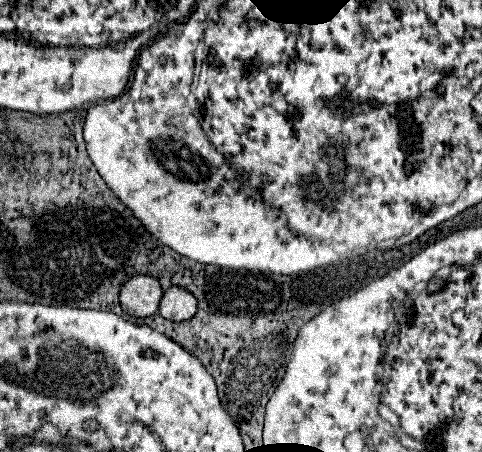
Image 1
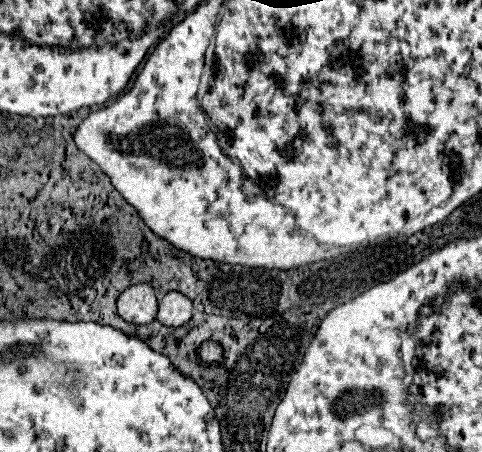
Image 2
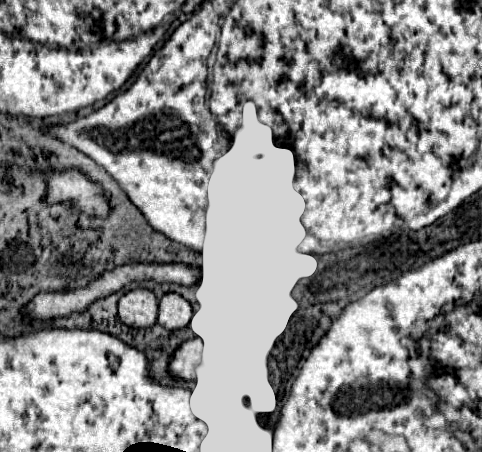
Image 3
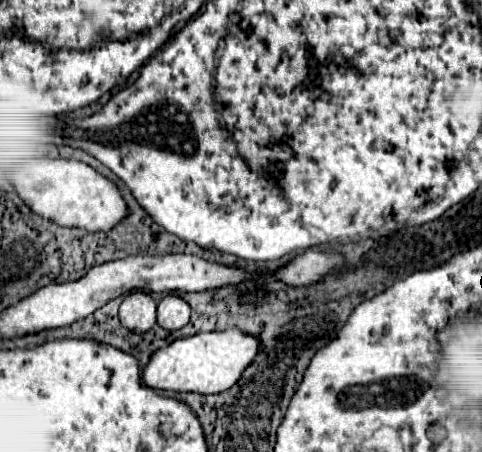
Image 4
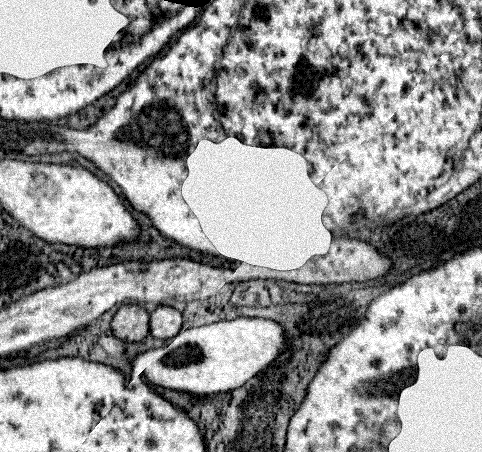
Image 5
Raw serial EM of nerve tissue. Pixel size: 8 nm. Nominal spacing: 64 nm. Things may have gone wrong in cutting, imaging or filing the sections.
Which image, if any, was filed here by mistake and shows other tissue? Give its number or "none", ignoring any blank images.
none

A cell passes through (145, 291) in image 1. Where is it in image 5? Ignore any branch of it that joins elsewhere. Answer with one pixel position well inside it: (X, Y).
(130, 325)

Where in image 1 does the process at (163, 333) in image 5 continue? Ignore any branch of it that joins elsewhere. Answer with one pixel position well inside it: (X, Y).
(177, 305)

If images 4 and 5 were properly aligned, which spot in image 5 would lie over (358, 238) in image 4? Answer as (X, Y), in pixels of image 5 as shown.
(365, 230)

